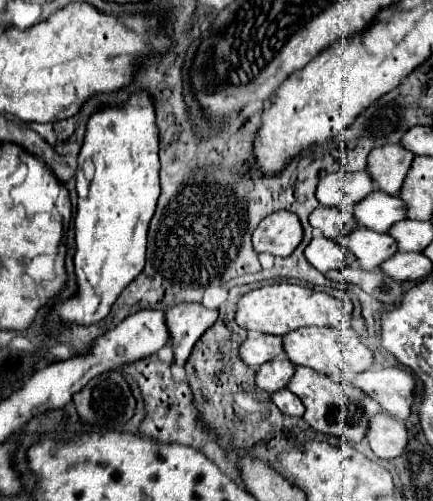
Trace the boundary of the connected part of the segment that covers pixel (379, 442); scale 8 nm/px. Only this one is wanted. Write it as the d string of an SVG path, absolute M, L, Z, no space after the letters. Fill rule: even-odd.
M379 413L377 417L373 417L367 437L369 437L371 449L381 459L395 459L403 455L409 443L409 433L405 423L385 413Z

